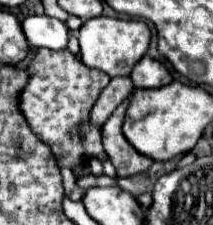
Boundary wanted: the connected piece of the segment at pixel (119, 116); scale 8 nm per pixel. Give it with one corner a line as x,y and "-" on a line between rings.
128,99
102,125
102,145
108,153
108,159
116,167
118,177
134,175
134,171
144,171
154,163
150,157
140,155
122,135
122,119
124,119
126,105
128,105

